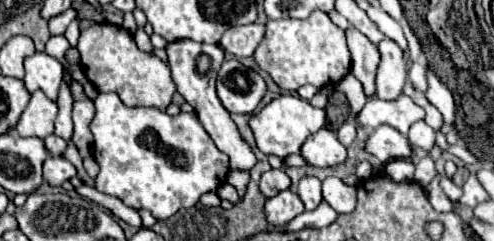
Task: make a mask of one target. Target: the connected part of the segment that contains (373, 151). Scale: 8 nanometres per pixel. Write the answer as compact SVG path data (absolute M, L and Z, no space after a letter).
M377 126L369 132L365 140L365 152L375 156L379 162L389 162L397 158L409 158L411 148L407 136L391 126Z

